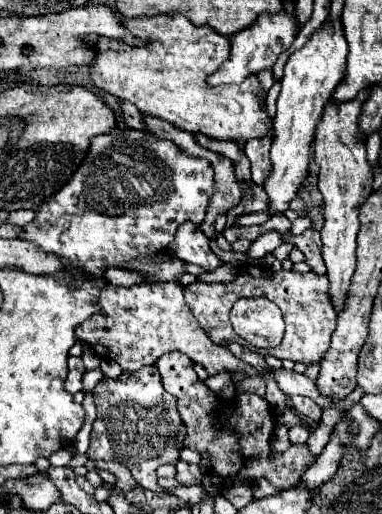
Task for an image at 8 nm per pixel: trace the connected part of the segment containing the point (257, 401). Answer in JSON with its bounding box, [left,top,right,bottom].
[157,353,315,489]

